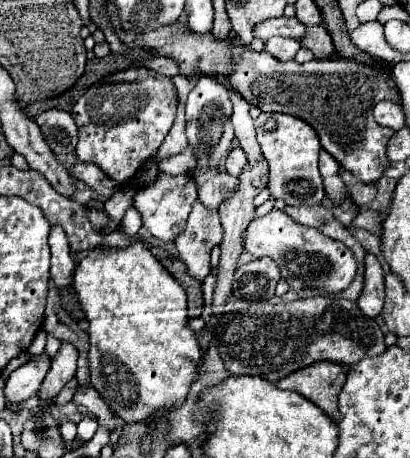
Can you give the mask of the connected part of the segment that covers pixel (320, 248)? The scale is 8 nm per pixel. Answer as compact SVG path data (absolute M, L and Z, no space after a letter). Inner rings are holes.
M272 210L266 216L256 216L246 228L244 248L254 258L270 256L274 262L278 262L284 280L296 290L310 286L326 292L340 292L350 286L356 274L356 260L342 242L336 242L314 228L294 222L282 210Z

